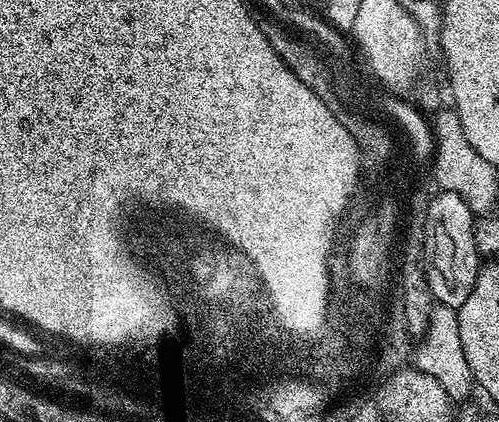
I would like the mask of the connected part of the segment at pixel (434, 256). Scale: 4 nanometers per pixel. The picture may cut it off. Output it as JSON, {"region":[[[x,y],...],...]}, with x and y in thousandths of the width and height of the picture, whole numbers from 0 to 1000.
{"region":[[[876,453],[864,467],[854,507],[852,573],[856,659],[868,713],[880,723],[920,735],[926,716],[942,706],[954,654],[966,633],[962,595],[950,573],[956,514],[918,469],[918,460]]]}

